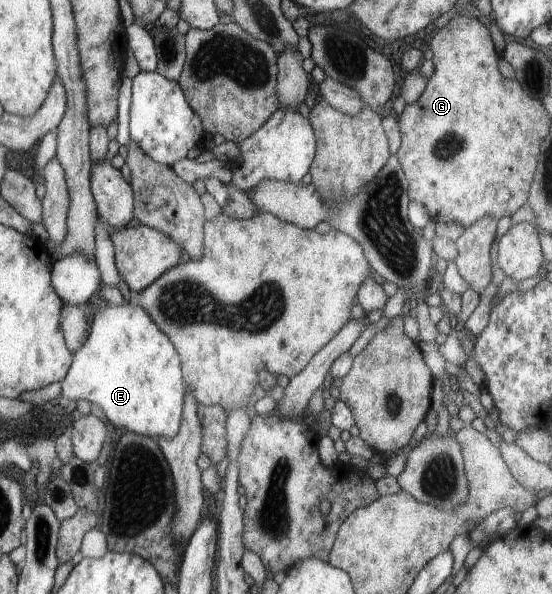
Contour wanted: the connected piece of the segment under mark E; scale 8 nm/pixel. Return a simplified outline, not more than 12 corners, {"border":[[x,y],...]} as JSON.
{"border":[[134,300],[105,304],[60,384],[114,426],[178,432],[170,339]]}

